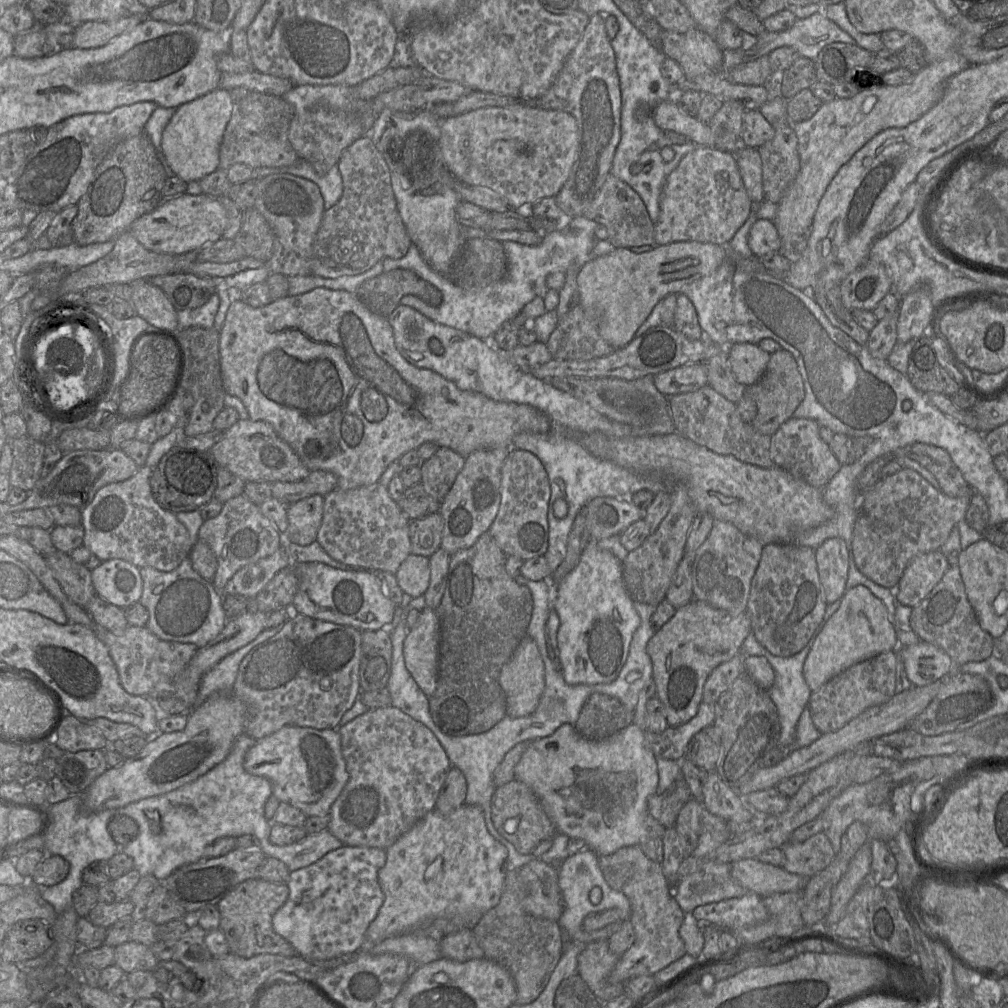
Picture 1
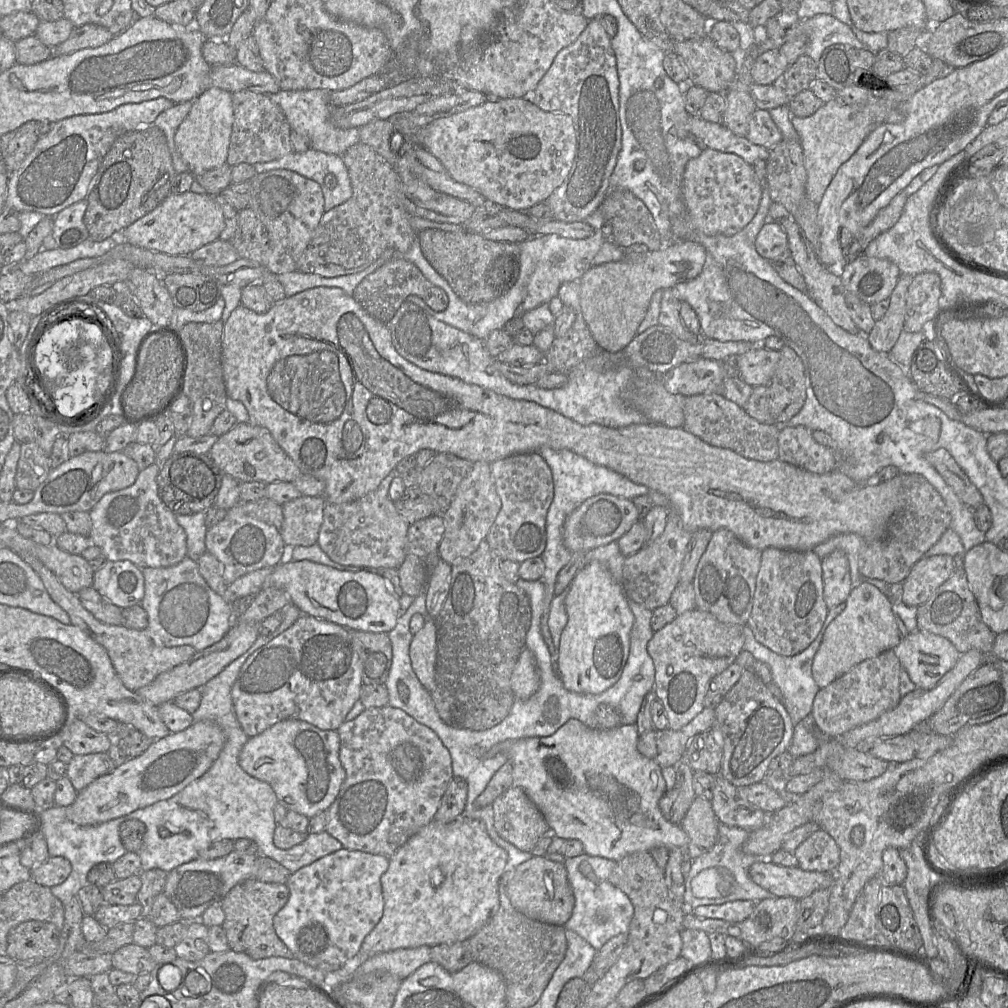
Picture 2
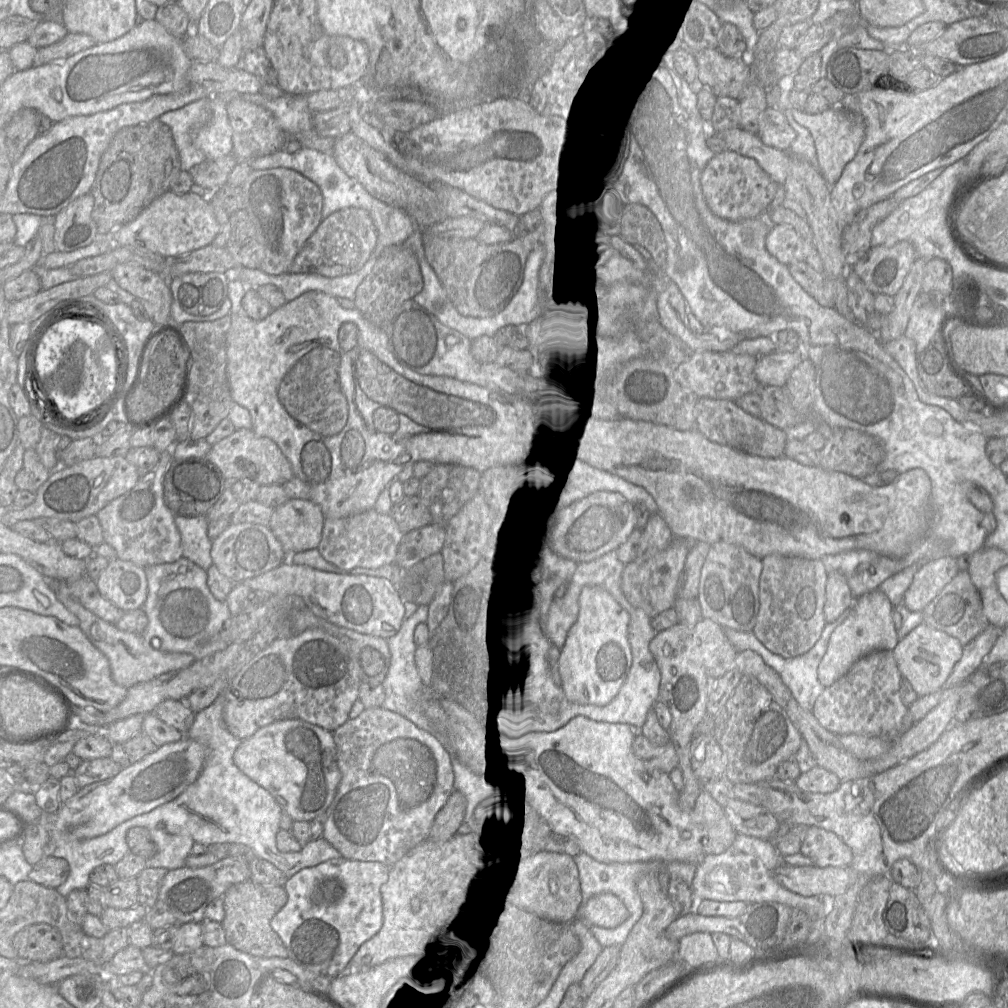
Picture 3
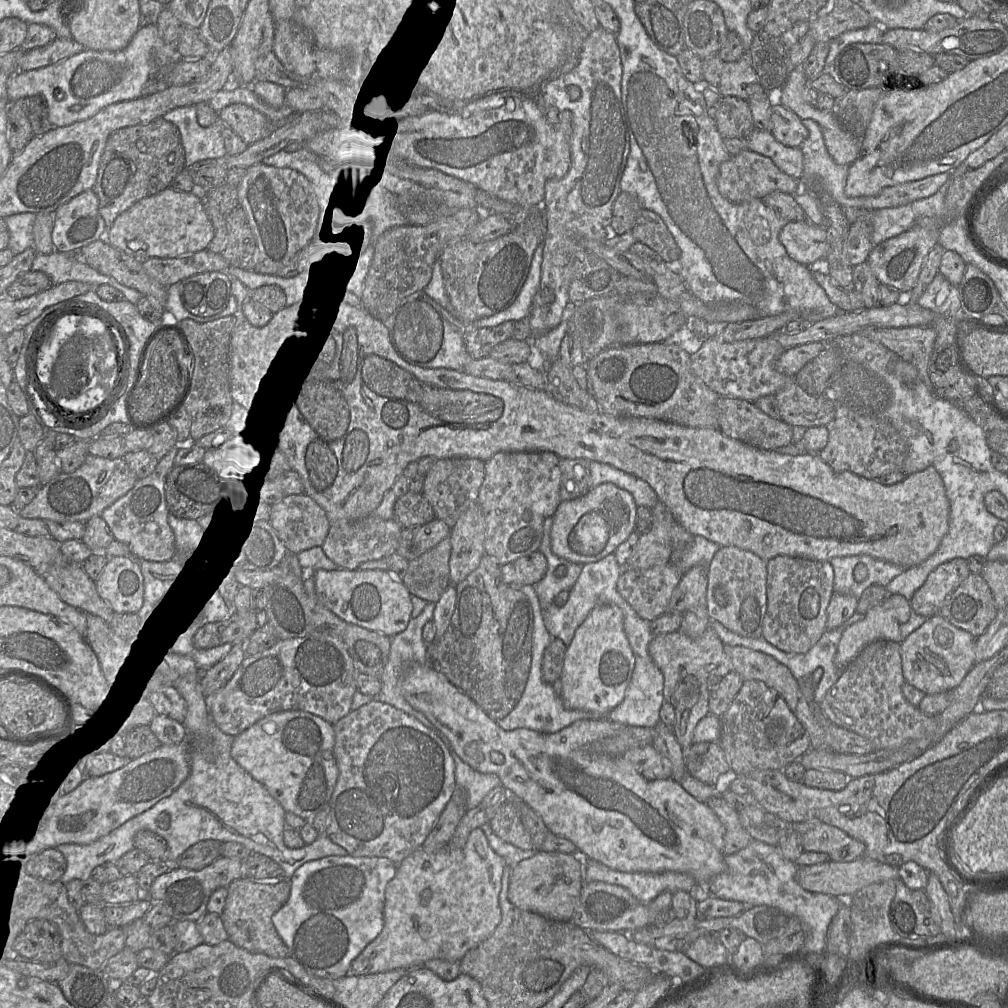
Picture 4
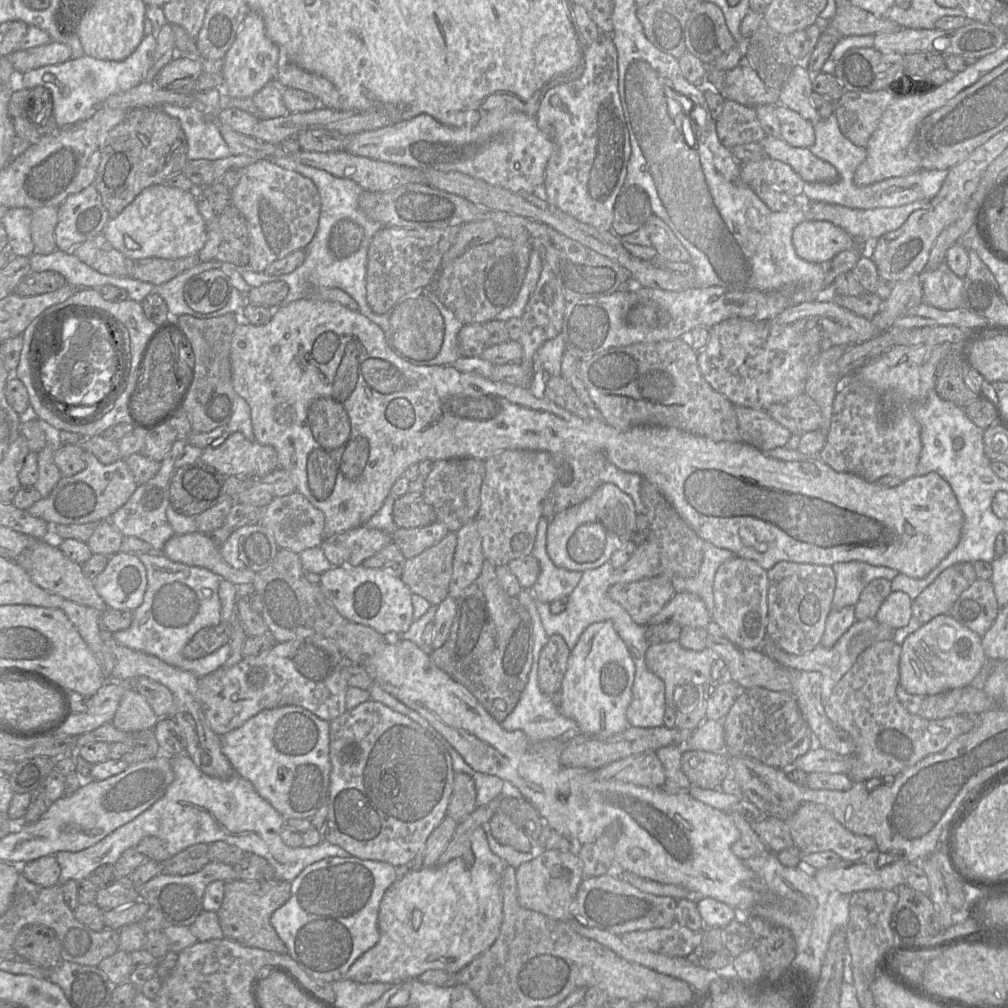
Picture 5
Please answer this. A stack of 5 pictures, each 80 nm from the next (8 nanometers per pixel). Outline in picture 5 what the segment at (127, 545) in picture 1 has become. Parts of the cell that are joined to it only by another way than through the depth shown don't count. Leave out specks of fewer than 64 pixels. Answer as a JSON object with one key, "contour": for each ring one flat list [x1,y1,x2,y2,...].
{"contour":[[176,439,168,454,160,462,157,474,146,483,138,485,127,502,111,515,110,522,124,537,139,538,155,550,163,551,165,542,174,535,166,517,166,510,170,504,169,481,174,472,174,462,187,443,187,440]]}

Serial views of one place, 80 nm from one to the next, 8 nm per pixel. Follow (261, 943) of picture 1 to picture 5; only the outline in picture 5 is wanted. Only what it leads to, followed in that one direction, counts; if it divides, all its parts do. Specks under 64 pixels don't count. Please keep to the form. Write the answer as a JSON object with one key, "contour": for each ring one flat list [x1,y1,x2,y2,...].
{"contour":[[286,880,226,882,225,895,217,912,224,937,240,945,272,951,281,955,288,949,271,924,275,910,285,904,292,893,292,883]]}

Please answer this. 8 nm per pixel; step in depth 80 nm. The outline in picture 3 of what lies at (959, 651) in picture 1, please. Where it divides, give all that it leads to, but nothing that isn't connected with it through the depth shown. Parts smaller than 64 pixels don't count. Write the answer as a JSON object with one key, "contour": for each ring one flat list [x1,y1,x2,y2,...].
{"contour":[[960,570,956,576,922,611,923,623,957,638,965,646,979,636,990,625,983,612,978,589,968,571]]}

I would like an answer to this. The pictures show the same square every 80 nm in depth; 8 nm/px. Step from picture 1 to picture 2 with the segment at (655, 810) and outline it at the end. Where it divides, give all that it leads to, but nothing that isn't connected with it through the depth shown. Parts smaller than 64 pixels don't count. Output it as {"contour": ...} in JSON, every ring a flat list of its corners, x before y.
{"contour":[[684,755,675,766,675,770,675,784,661,797,659,808,666,820,671,823,680,824,696,798,693,789,694,771,684,760]]}

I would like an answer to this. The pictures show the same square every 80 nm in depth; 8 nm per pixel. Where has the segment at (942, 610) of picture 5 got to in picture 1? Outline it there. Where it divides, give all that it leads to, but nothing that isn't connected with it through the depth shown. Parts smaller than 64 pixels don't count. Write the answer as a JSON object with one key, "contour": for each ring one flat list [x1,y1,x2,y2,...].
{"contour":[[940,550,914,557,906,566,896,587,897,602,917,606,938,584,949,566,947,556]]}

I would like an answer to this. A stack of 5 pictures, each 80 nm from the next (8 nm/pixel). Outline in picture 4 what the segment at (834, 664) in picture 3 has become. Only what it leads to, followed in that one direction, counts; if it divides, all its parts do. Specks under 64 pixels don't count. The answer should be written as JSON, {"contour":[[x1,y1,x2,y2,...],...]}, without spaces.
{"contour":[[881,602,865,614,863,619,850,625,842,634,834,657,835,665,844,670,870,643,890,640,901,643,900,623,892,610]]}

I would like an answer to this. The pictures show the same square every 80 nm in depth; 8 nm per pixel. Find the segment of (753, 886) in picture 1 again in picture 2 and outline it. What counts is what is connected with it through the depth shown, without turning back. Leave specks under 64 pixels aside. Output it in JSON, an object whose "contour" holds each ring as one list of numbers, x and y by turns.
{"contour":[[770,860,757,861,749,868,750,878,776,897,807,897,822,888,832,888,834,872,805,871,775,865]]}

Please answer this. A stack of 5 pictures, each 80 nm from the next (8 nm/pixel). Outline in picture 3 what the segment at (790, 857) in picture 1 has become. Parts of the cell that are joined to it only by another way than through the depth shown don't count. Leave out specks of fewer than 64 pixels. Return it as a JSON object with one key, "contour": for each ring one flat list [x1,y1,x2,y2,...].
{"contour":[[809,826,800,852,810,858,813,865,824,867,849,867,853,858,851,849,835,833,817,826]]}

